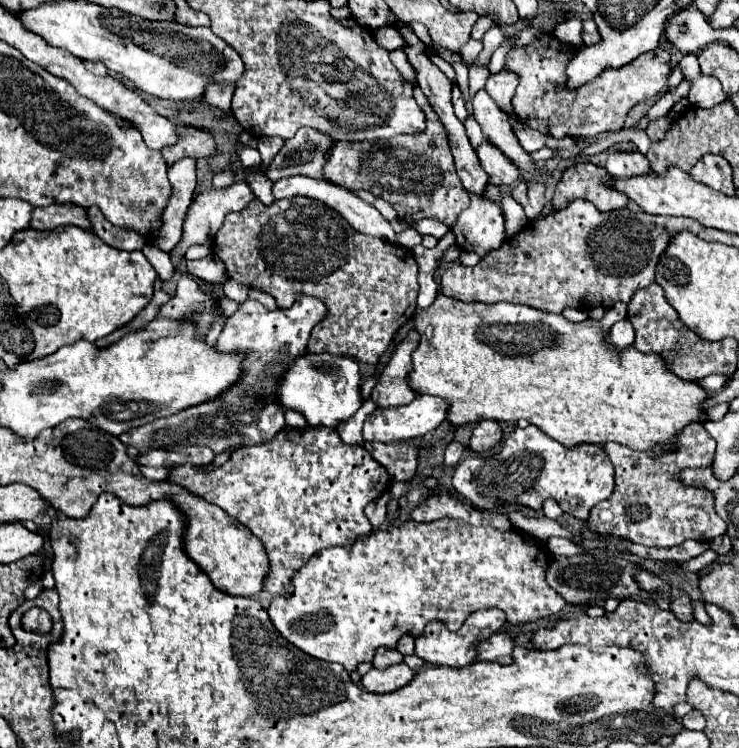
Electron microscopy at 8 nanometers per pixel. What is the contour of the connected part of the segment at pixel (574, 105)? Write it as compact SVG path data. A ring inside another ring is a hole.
M544 35L530 45L512 49L512 53L508 55L506 67L520 77L520 85L514 93L512 105L514 113L526 127L558 139L567 135L592 139L606 131L620 131L624 127L628 111L636 103L660 95L666 87L670 75L670 53L658 47L634 59L630 65L624 65L622 69L606 69L606 73L602 73L594 81L578 89L566 89L564 69L574 55L574 49L576 47L558 41L554 35Z

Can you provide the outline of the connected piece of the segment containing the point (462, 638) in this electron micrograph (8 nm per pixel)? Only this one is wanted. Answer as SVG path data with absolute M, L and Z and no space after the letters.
M480 609L468 615L464 625L458 631L450 631L442 621L430 621L424 631L416 637L416 655L434 665L448 665L448 667L464 667L474 663L476 659L476 645L488 639L494 631L498 631L506 623L506 613L500 609Z

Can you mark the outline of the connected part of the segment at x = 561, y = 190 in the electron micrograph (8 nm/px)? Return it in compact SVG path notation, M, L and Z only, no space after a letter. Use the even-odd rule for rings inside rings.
M576 163L574 167L566 169L556 193L554 193L554 207L562 209L576 199L586 199L596 205L600 211L616 211L628 205L628 197L618 193L610 185L612 175L604 167L596 167L592 163Z

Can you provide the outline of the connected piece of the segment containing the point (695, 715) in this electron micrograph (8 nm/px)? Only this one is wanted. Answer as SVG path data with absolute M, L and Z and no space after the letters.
M692 709L688 715L682 717L682 725L692 731L702 731L704 729L704 715L698 709Z

